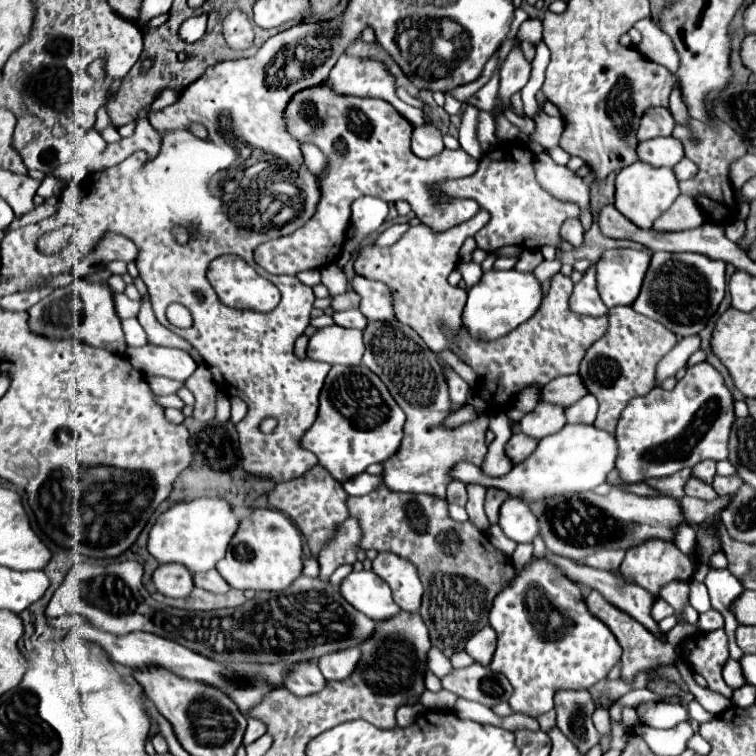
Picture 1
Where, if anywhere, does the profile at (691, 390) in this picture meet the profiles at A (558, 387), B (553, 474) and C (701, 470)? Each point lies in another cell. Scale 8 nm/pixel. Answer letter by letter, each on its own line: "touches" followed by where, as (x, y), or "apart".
A: apart
B: touches (617, 450)
C: touches (705, 459)

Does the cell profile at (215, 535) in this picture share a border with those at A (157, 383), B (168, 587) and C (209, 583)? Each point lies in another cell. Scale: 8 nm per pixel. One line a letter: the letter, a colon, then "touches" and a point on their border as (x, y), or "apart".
A: apart
B: touches (179, 563)
C: touches (203, 571)

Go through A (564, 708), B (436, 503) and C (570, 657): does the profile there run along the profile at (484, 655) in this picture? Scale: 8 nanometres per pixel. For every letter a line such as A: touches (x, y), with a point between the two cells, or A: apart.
A: apart
B: touches (473, 635)
C: touches (496, 642)

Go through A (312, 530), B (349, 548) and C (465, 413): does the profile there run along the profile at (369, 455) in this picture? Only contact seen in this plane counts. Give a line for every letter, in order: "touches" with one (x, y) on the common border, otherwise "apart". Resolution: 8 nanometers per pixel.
A: touches (329, 473)
B: apart
C: apart

